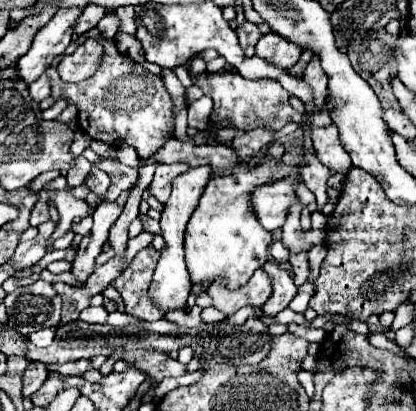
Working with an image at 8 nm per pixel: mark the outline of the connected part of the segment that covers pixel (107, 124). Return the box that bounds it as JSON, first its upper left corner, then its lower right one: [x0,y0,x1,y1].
[46,41,174,159]

